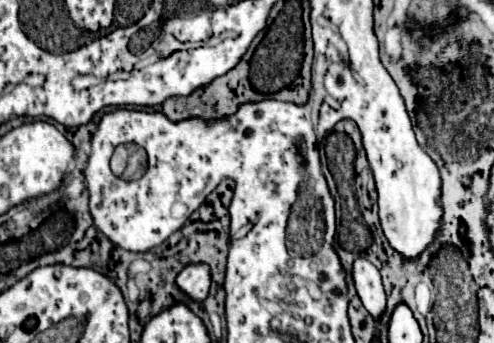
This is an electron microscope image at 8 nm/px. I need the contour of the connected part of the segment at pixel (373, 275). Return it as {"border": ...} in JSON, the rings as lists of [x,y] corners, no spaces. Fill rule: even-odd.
{"border":[[[356,259],[352,277],[356,291],[362,299],[362,305],[366,307],[366,311],[372,315],[374,321],[380,321],[380,317],[386,311],[386,293],[378,269],[366,259]]]}

